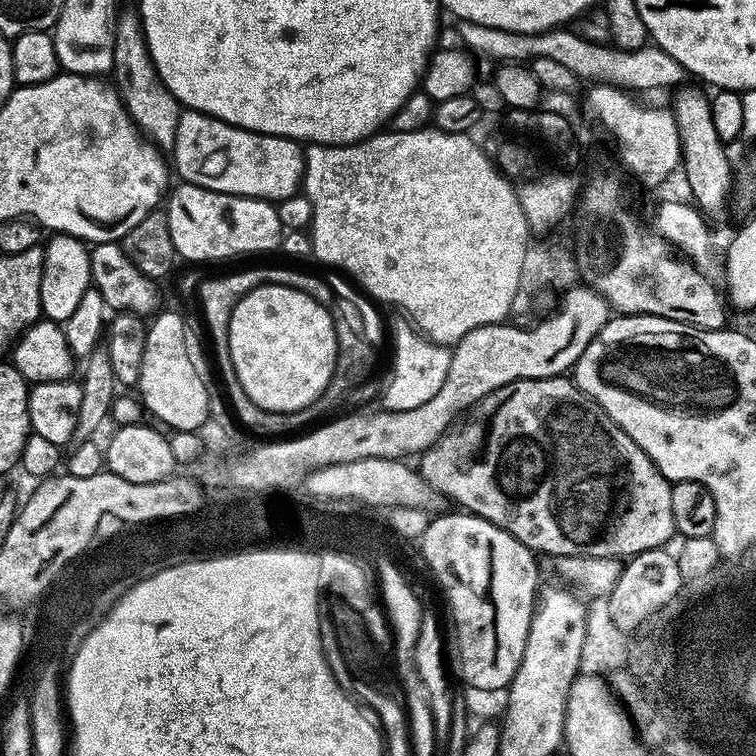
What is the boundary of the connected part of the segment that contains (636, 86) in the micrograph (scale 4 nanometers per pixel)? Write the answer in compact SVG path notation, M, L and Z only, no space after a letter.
M457 23L458 34L464 45L471 53L492 58L495 62L524 62L538 57L551 58L569 68L577 79L604 78L612 84L620 85L630 92L638 90L662 90L679 87L686 78L686 73L680 62L675 62L670 54L653 44L645 44L636 50L621 50L615 46L606 48L594 44L580 36L571 29L559 28L548 32L524 35L521 32L498 30L494 27L479 26L478 23Z

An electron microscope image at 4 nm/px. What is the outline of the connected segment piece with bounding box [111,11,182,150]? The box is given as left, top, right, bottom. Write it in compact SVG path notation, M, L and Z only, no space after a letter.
M135 11L128 12L125 16L123 13L116 21L111 75L116 76L114 87L120 93L120 100L133 124L156 148L171 150L176 142L182 106L172 97L154 66L144 37L142 21Z

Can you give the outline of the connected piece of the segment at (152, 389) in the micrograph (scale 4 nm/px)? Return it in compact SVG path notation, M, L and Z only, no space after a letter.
M166 312L159 316L151 321L153 324L147 325L146 350L142 354L138 385L139 399L147 411L149 408L161 420L161 425L169 424L169 429L177 432L203 429L203 424L208 424L210 420L208 398L206 386L198 378L197 369L193 367L189 360L189 351L186 350L185 317L180 317L176 312Z

